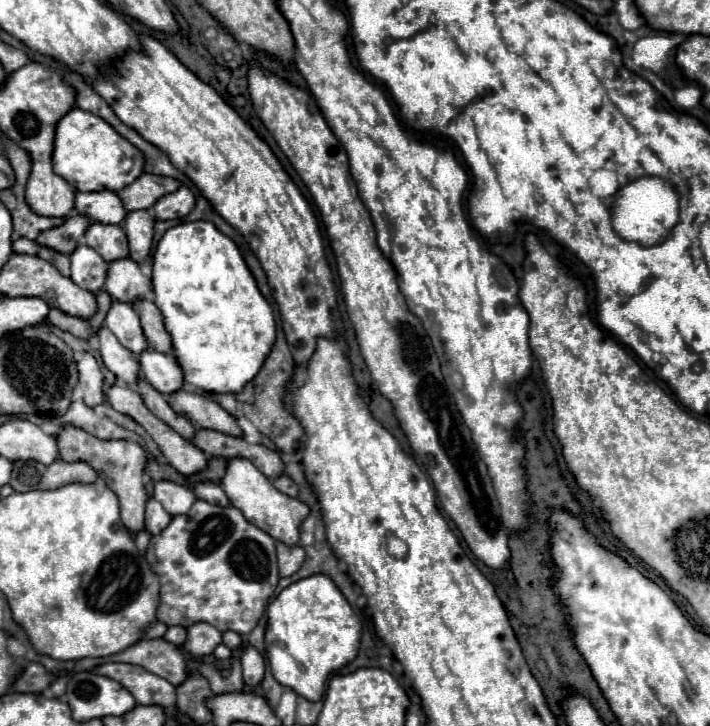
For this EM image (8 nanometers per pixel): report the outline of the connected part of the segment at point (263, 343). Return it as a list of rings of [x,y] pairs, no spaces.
[[[181,222],[169,228],[153,254],[153,292],[155,306],[161,310],[163,324],[173,342],[173,354],[183,370],[185,384],[205,392],[241,392],[251,382],[271,344],[275,342],[275,318],[269,302],[259,292],[235,242],[219,232],[211,222]]]

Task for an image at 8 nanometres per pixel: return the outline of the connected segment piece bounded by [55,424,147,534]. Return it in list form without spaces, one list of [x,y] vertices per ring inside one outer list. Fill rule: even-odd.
[[[63,424],[61,434],[55,436],[59,456],[65,462],[77,462],[83,460],[87,462],[99,478],[117,494],[119,504],[121,504],[121,520],[123,524],[135,534],[143,530],[143,520],[145,520],[145,504],[147,504],[147,492],[143,486],[143,470],[145,470],[145,452],[137,442],[131,440],[101,440],[93,438],[93,434],[85,434],[85,430],[77,430],[77,426]]]

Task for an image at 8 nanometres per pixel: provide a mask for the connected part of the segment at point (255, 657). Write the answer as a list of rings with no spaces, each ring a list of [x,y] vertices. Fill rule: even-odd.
[[[247,644],[243,650],[243,656],[241,656],[241,664],[243,664],[245,684],[251,688],[259,686],[263,680],[263,674],[265,674],[265,660],[263,660],[261,652],[255,646]]]

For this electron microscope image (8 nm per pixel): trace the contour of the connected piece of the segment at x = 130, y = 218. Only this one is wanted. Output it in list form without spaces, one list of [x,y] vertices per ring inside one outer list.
[[[133,210],[127,212],[123,220],[123,230],[129,242],[129,258],[135,262],[143,262],[149,256],[153,244],[153,218],[147,210]]]

